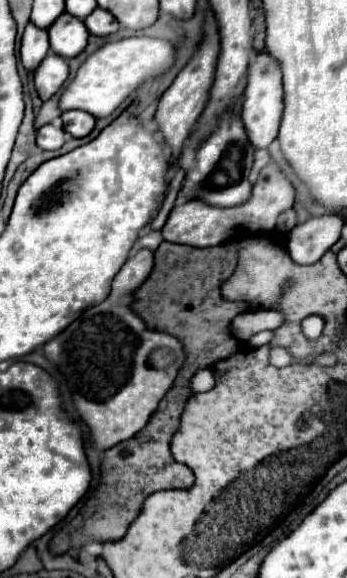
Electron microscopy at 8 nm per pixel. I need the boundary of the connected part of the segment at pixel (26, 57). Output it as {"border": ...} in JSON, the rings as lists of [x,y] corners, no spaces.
{"border":[[[28,24],[22,36],[22,46],[20,46],[20,58],[24,68],[30,74],[34,74],[48,54],[50,54],[48,32],[36,28],[34,24]]]}

